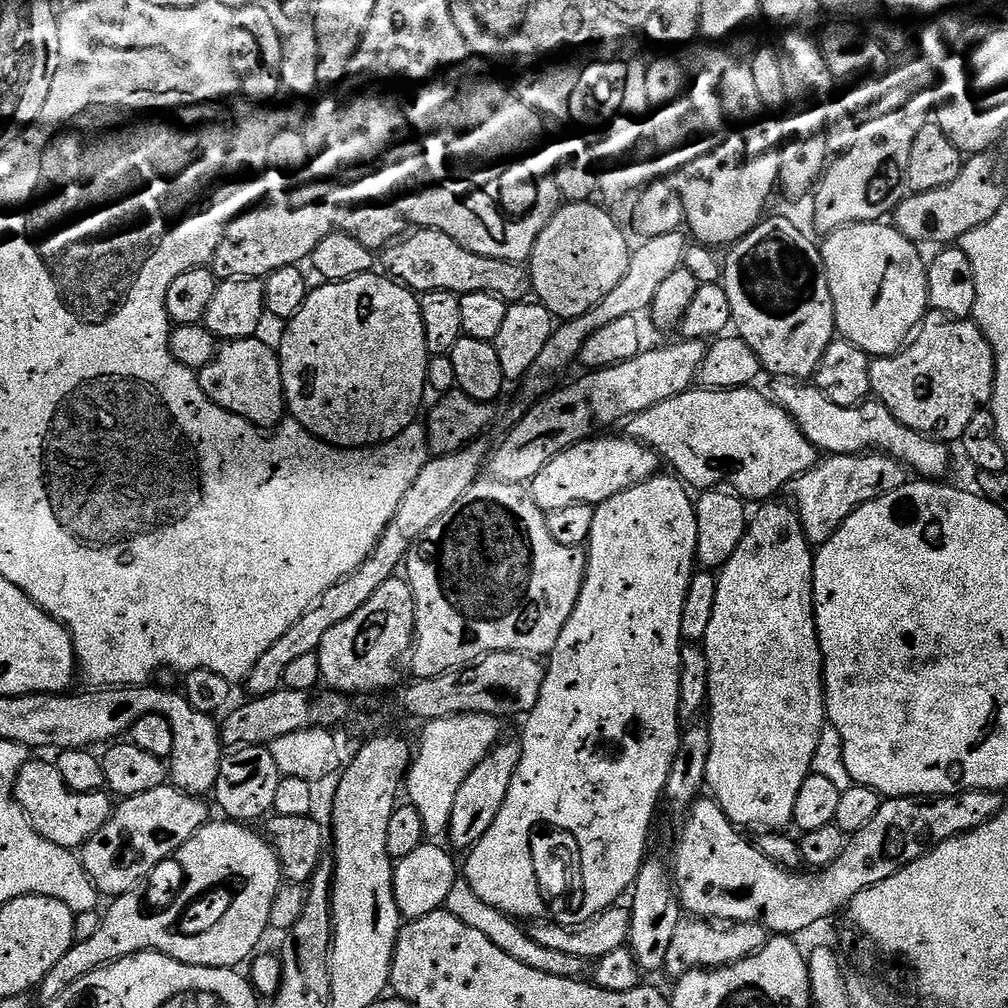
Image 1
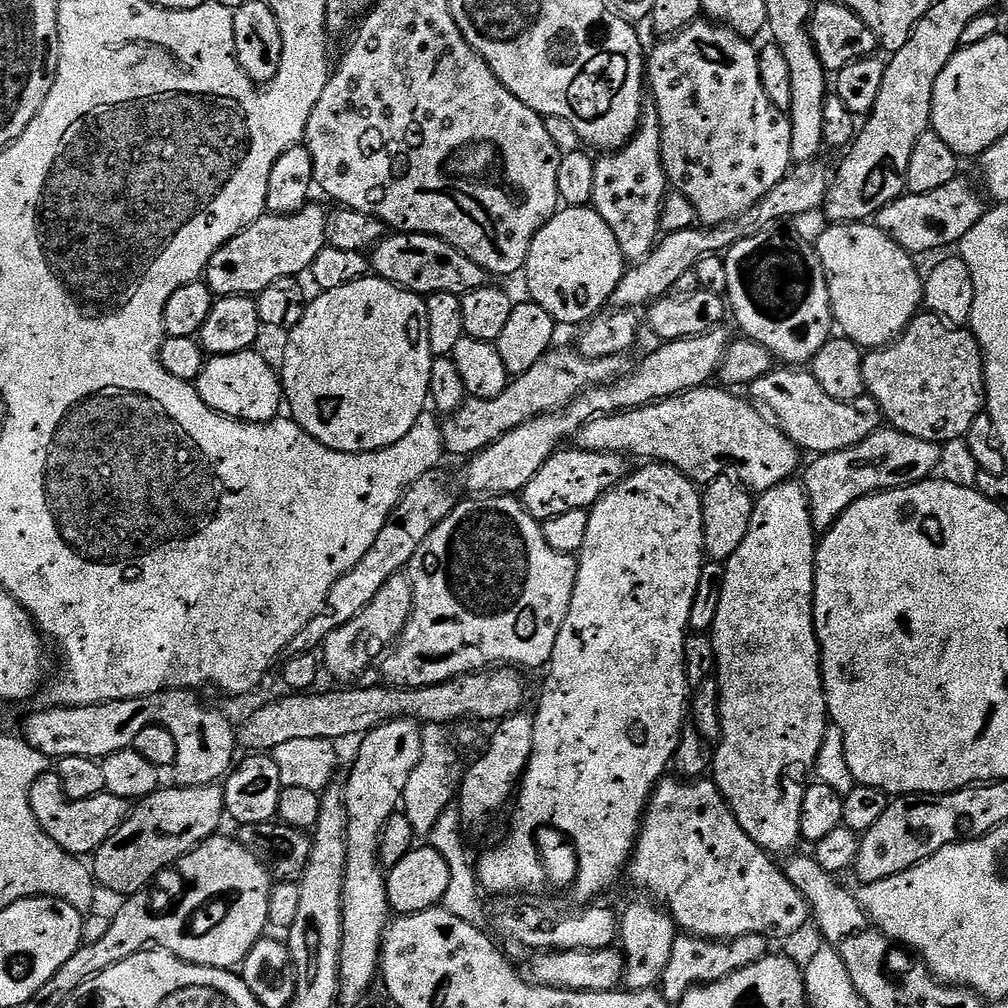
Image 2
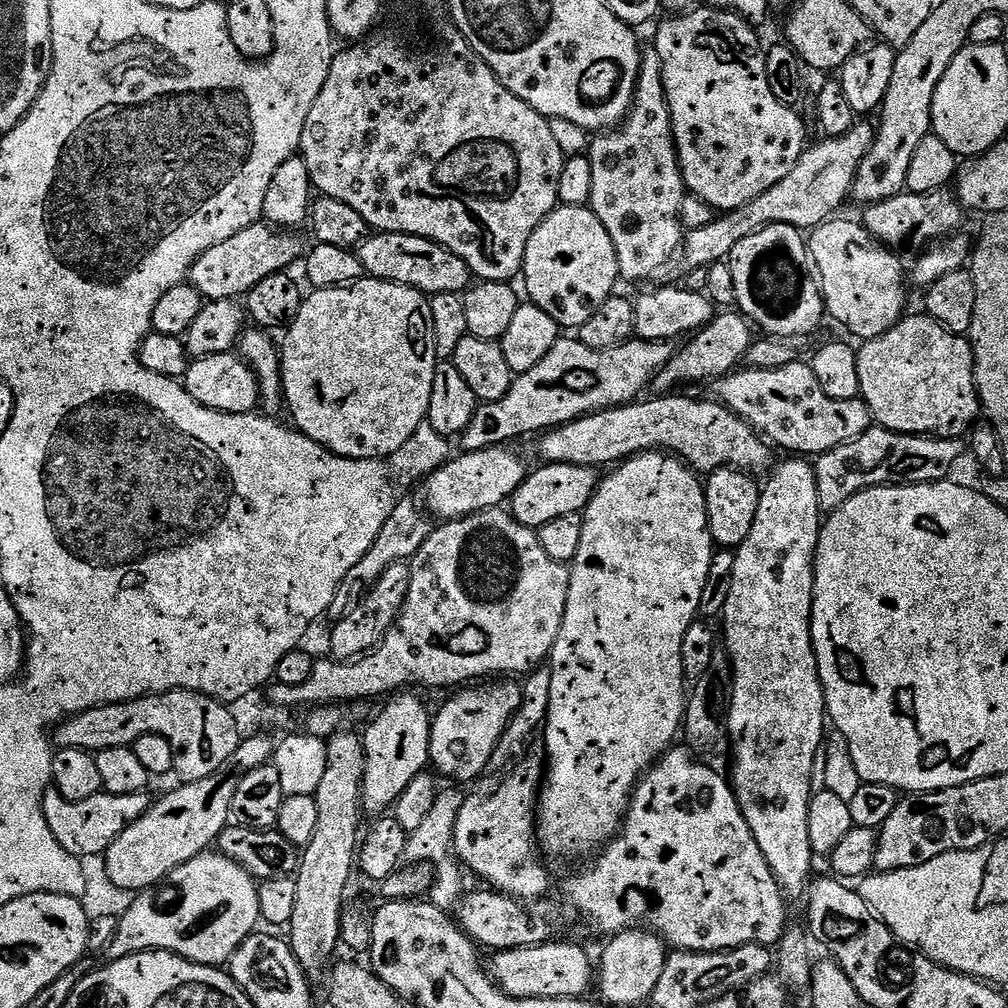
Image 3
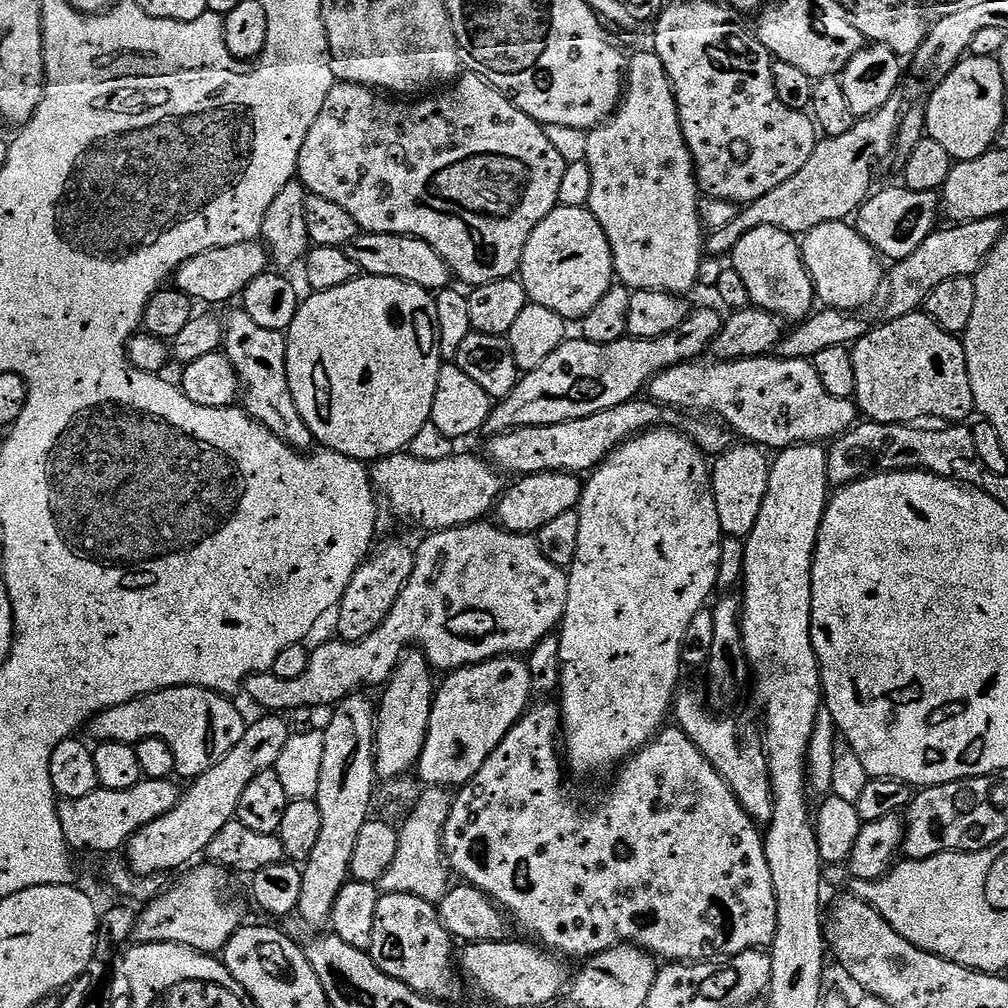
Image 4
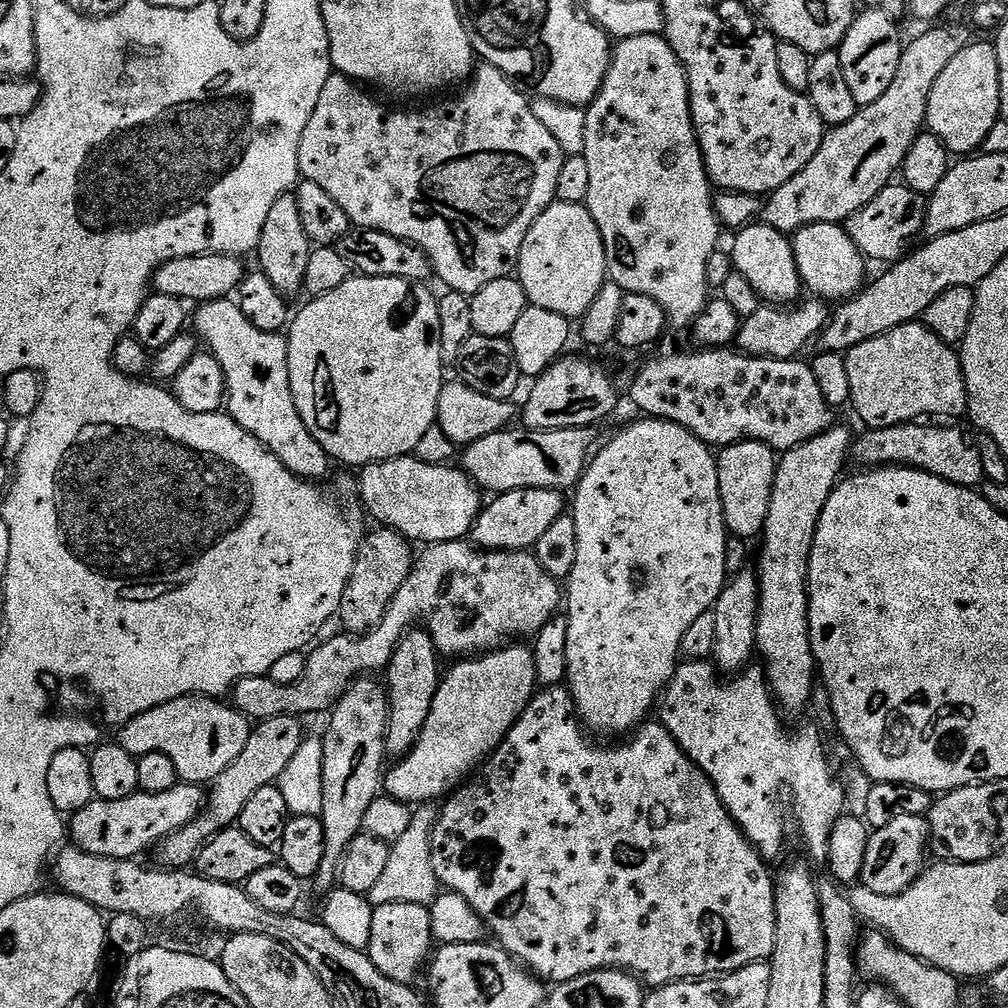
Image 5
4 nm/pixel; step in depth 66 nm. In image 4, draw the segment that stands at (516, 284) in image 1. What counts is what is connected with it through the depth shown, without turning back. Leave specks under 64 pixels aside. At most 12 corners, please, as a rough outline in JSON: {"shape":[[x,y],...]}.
{"shape":[[361,231],[346,251],[361,273],[429,290],[452,267],[425,240]]}

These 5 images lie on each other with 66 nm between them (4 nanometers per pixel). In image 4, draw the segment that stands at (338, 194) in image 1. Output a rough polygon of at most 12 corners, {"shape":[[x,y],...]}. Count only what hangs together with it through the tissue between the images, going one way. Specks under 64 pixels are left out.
{"shape":[[256,240],[190,258],[174,284],[194,302],[224,304],[269,271]]}

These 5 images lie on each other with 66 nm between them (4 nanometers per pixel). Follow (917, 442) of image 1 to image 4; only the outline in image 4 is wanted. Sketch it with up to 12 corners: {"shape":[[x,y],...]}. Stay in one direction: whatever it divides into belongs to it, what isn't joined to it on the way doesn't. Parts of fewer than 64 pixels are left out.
{"shape":[[811,360],[679,364],[647,395],[741,441],[832,442],[855,399],[826,394]]}

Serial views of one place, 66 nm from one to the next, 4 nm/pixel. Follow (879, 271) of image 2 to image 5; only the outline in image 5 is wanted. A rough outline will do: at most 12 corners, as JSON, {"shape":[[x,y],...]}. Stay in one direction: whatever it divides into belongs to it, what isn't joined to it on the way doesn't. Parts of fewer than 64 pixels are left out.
{"shape":[[840,224],[791,242],[801,285],[836,302],[865,287],[866,257]]}

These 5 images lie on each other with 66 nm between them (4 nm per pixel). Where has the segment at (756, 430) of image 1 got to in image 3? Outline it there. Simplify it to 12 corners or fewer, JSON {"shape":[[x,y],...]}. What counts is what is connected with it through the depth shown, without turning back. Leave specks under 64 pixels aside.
{"shape":[[660,394],[539,437],[603,469],[659,450],[697,474],[761,474],[773,449],[712,400]]}

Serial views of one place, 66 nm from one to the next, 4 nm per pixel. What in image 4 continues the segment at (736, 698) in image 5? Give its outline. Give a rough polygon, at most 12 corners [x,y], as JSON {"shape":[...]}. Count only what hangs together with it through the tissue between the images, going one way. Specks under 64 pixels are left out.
{"shape":[[677,691],[674,720],[757,822],[772,818],[768,757]]}

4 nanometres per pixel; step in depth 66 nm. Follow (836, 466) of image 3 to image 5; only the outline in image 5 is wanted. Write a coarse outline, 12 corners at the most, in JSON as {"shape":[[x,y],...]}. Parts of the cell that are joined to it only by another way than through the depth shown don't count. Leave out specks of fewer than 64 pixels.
{"shape":[[909,422],[855,437],[860,466],[921,468],[975,489],[977,437]]}

